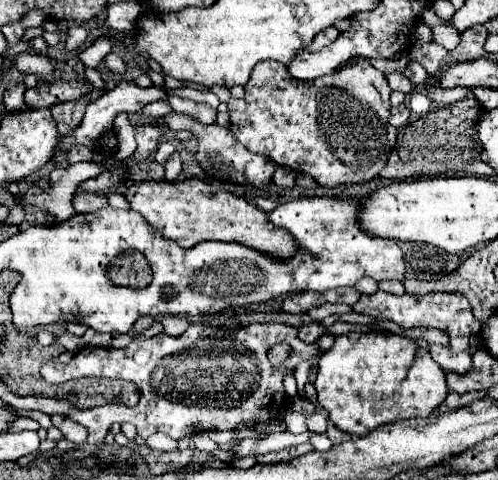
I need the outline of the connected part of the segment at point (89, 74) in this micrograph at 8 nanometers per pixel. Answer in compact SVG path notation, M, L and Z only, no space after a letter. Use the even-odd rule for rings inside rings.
M85 67L85 76L94 89L107 90L106 82L101 78L100 73L96 69Z

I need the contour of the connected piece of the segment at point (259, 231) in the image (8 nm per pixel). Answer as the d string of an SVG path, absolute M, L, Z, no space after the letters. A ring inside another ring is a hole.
M140 181L128 187L126 199L130 201L130 207L142 213L152 227L184 249L190 249L202 241L228 241L242 243L272 259L290 259L298 253L296 239L286 229L274 227L268 219L268 213L258 209L254 203L246 203L242 197L234 197L232 193L216 189L208 181Z

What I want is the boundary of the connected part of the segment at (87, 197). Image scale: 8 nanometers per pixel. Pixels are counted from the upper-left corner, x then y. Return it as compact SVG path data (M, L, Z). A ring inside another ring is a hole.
M80 193L74 195L72 199L76 213L90 213L90 211L98 211L102 207L108 207L108 199L102 195L92 195L92 193Z

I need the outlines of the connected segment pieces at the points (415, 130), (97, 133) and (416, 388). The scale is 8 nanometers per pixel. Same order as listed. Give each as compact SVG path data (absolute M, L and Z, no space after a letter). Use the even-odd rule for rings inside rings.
M474 97L460 99L438 111L430 111L418 121L412 121L398 129L398 141L388 157L388 163L380 177L392 181L438 177L446 171L470 171L470 159L480 159L480 143L476 135L476 123L482 115L482 107Z
M120 81L114 89L108 89L108 93L104 93L102 97L98 97L96 101L90 101L86 105L86 113L84 113L84 119L82 123L76 127L74 133L70 133L68 137L62 137L60 139L60 145L56 149L56 153L68 149L70 145L76 145L76 143L82 143L86 147L94 147L94 143L106 133L112 129L112 123L114 123L114 117L118 113L136 113L140 111L144 105L148 103L154 103L154 101L164 101L166 99L166 91L162 87L156 87L156 85L150 85L150 87L138 87L134 81Z
M350 331L338 335L318 363L314 387L318 391L318 403L330 421L340 431L358 437L398 419L428 417L448 395L446 375L430 357L430 351L410 337L388 331Z

